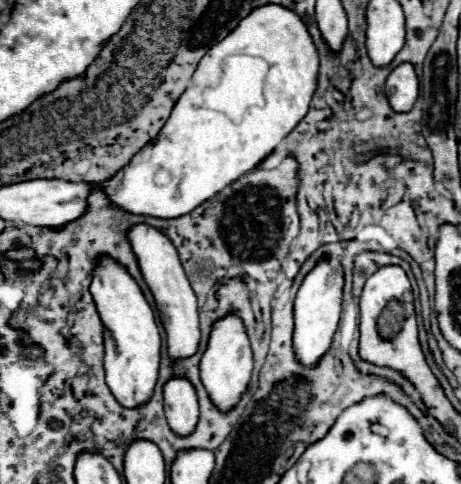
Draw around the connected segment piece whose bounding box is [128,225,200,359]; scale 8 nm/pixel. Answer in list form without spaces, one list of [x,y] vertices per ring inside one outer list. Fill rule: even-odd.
[[[134,225],[128,233],[134,255],[142,269],[144,281],[150,287],[156,307],[160,311],[162,325],[168,337],[168,357],[170,359],[186,359],[196,355],[200,343],[200,323],[198,323],[198,309],[196,309],[196,295],[186,279],[182,263],[178,259],[178,251],[172,241],[158,229],[150,225]]]

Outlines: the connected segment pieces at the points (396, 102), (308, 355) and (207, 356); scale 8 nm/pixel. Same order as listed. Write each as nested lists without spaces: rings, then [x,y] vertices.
[[[410,63],[398,65],[386,81],[386,97],[390,107],[398,113],[406,113],[418,99],[418,79]]]
[[[320,261],[302,281],[296,301],[294,301],[294,355],[300,365],[316,367],[318,361],[326,355],[332,337],[338,329],[340,311],[342,311],[342,285],[344,273],[342,267],[332,267],[330,261]]]
[[[228,315],[228,317],[216,321],[212,327],[208,349],[204,351],[202,361],[200,361],[200,379],[206,387],[212,403],[222,413],[228,413],[242,399],[242,395],[250,383],[250,375],[252,375],[252,349],[250,349],[248,335],[244,331],[242,321],[234,315]]]

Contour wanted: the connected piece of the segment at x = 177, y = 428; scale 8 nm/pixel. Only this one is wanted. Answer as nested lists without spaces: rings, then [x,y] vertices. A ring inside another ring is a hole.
[[[170,379],[164,385],[164,411],[170,429],[186,437],[198,423],[198,399],[188,379]]]

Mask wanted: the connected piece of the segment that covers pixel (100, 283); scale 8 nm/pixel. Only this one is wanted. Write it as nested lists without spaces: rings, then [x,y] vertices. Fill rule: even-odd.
[[[102,257],[98,269],[94,271],[90,293],[104,323],[106,383],[122,407],[142,407],[152,397],[160,365],[160,335],[154,313],[138,283],[118,261],[110,257]]]

